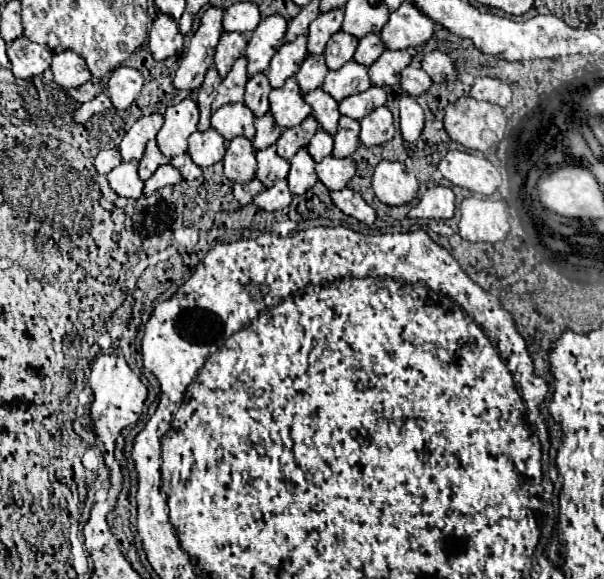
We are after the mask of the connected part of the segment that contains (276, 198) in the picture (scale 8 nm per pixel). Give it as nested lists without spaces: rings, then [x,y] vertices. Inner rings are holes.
[[[282,179],[282,181],[276,181],[274,187],[258,193],[254,205],[258,209],[264,209],[264,211],[278,211],[278,209],[288,207],[290,201],[292,201],[292,193],[288,189],[288,181]]]

